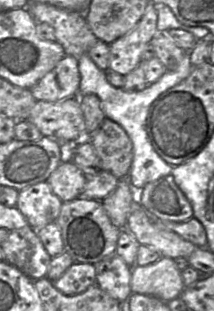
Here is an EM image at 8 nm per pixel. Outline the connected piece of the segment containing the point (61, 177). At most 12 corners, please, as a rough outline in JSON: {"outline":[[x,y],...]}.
{"outline":[[60,162],[45,180],[63,202],[82,194],[87,176]]}

